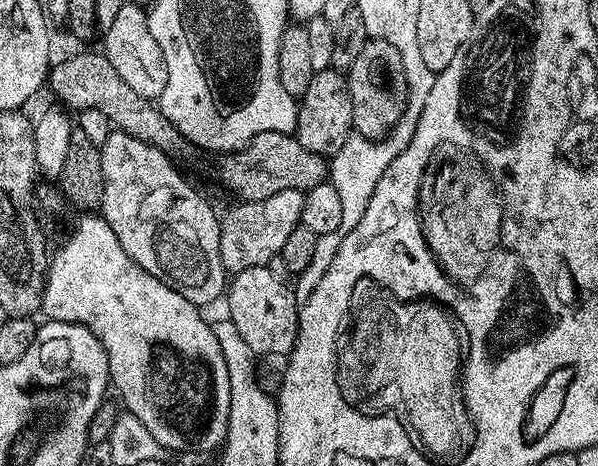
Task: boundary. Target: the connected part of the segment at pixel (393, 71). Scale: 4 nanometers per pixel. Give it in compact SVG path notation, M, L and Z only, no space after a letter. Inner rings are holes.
M367 39L356 63L352 63L346 82L352 95L353 132L370 141L387 137L396 123L400 123L408 99L408 83L404 79L404 63L400 59L400 51L396 51L396 47L387 41Z

